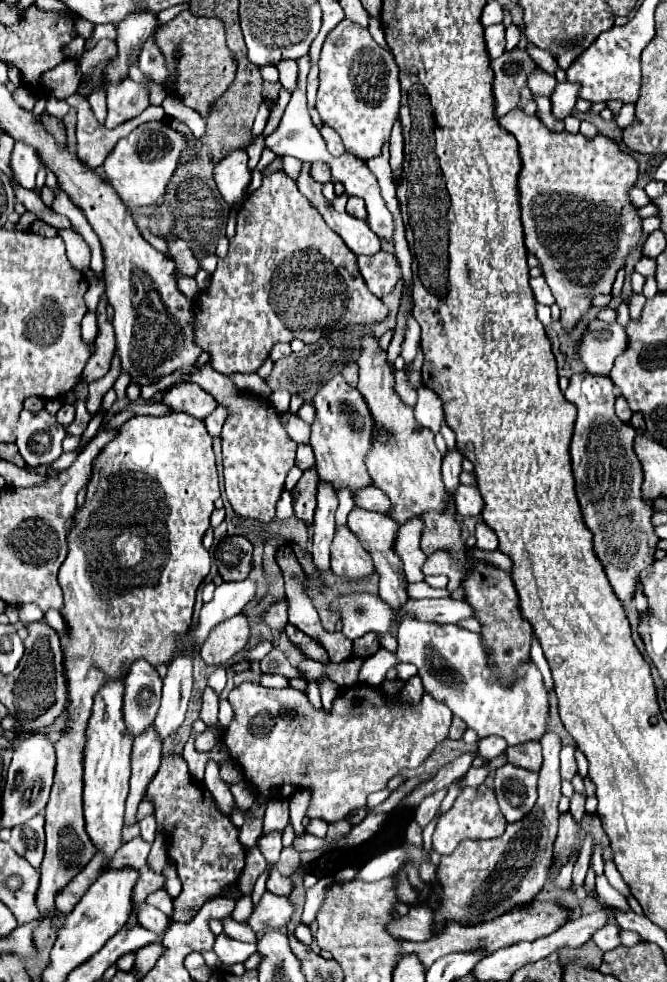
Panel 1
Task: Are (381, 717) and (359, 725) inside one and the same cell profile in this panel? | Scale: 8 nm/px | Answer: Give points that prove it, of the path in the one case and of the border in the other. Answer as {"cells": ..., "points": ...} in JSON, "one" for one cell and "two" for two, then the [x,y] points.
{"cells":"one","points":[[370,718]]}

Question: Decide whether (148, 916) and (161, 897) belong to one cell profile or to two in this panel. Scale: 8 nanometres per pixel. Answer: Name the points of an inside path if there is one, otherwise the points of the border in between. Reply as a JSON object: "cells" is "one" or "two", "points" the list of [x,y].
{"cells":"two","points":[[145,902],[147,905],[157,907],[157,909],[160,909],[163,913],[165,913],[165,915],[171,917]]}

